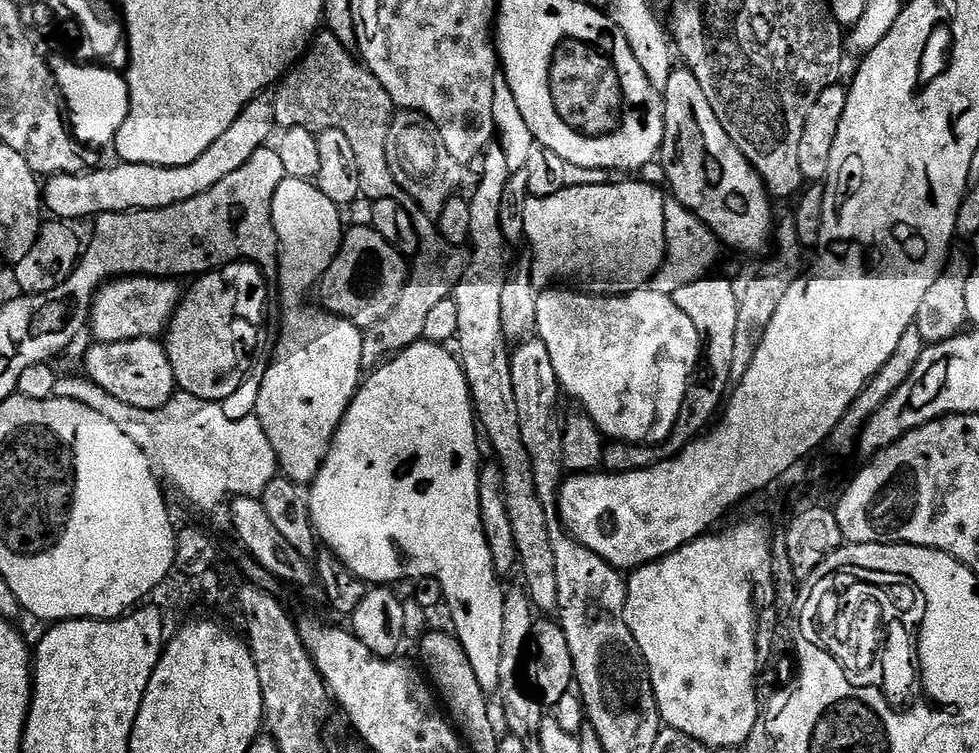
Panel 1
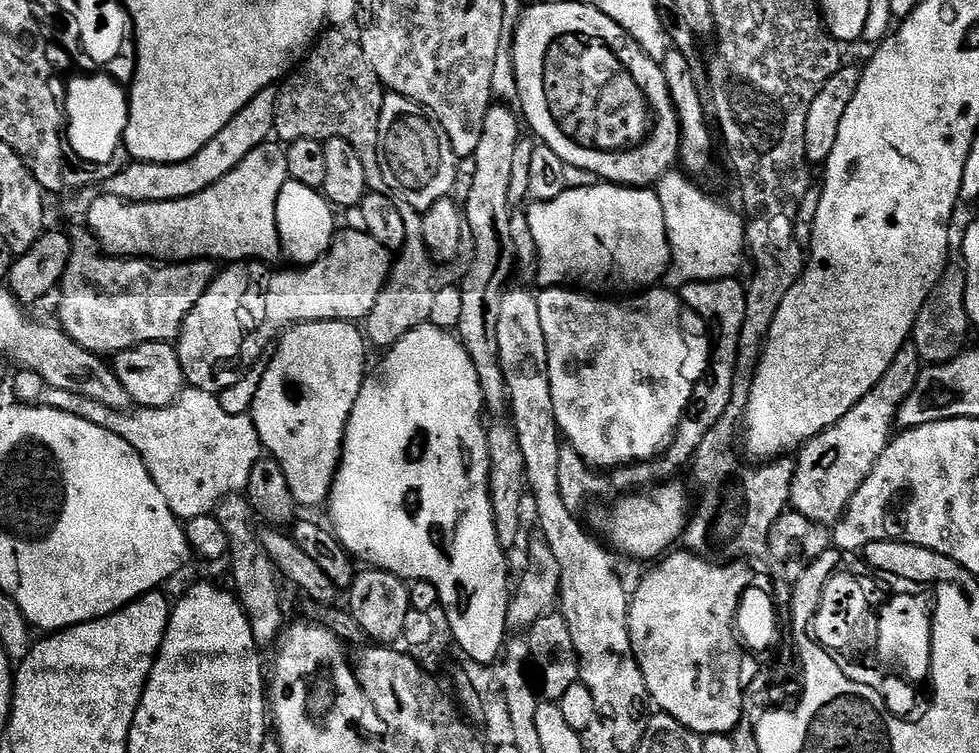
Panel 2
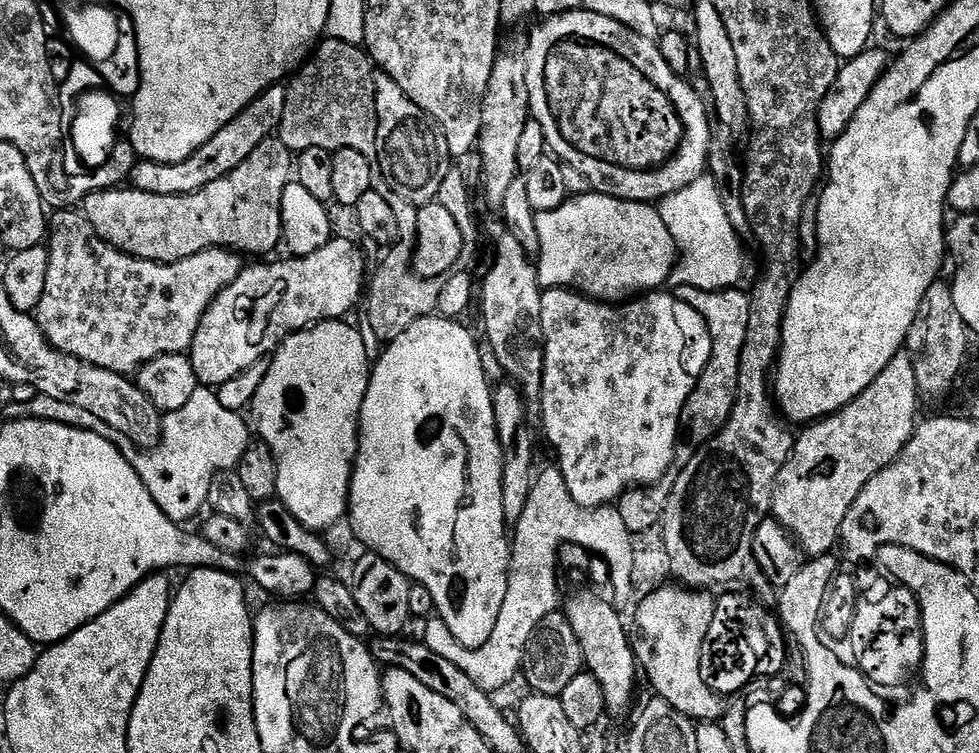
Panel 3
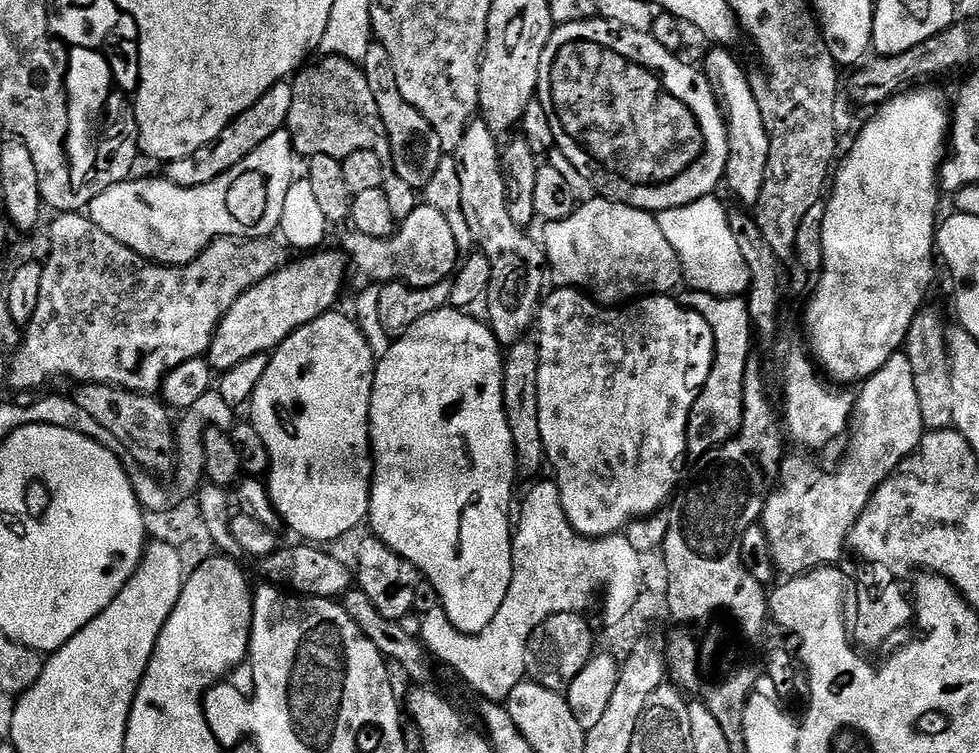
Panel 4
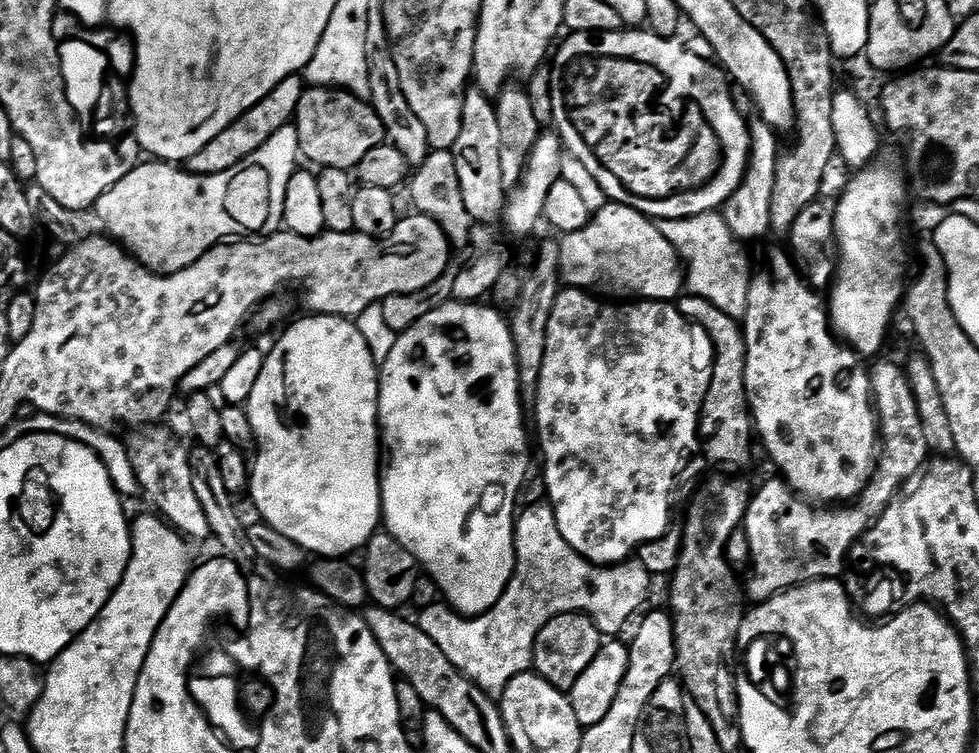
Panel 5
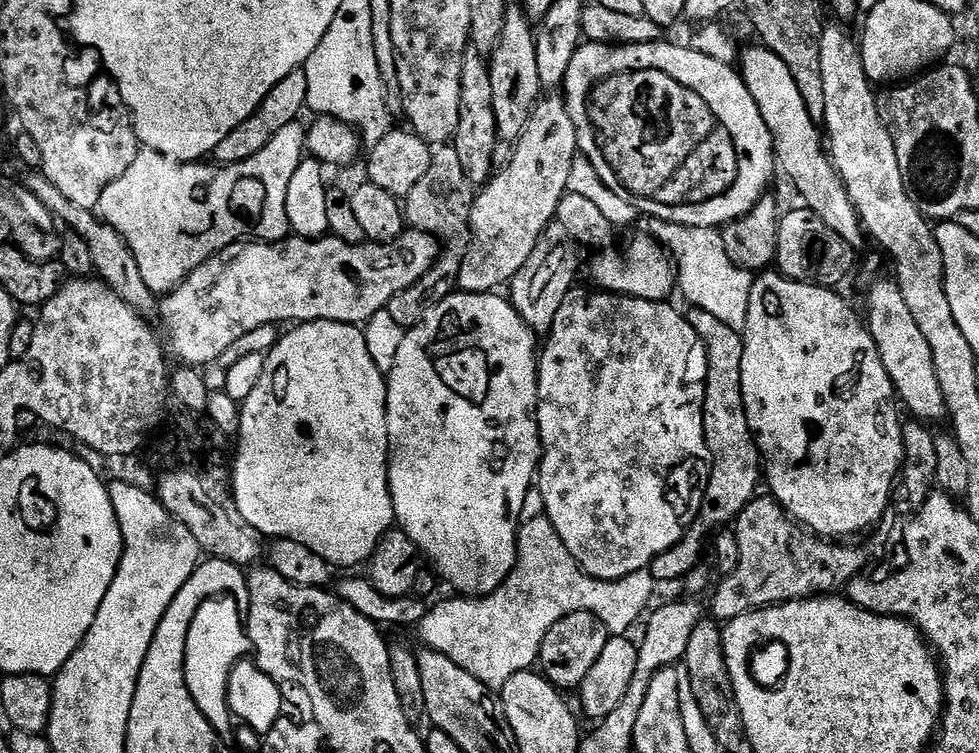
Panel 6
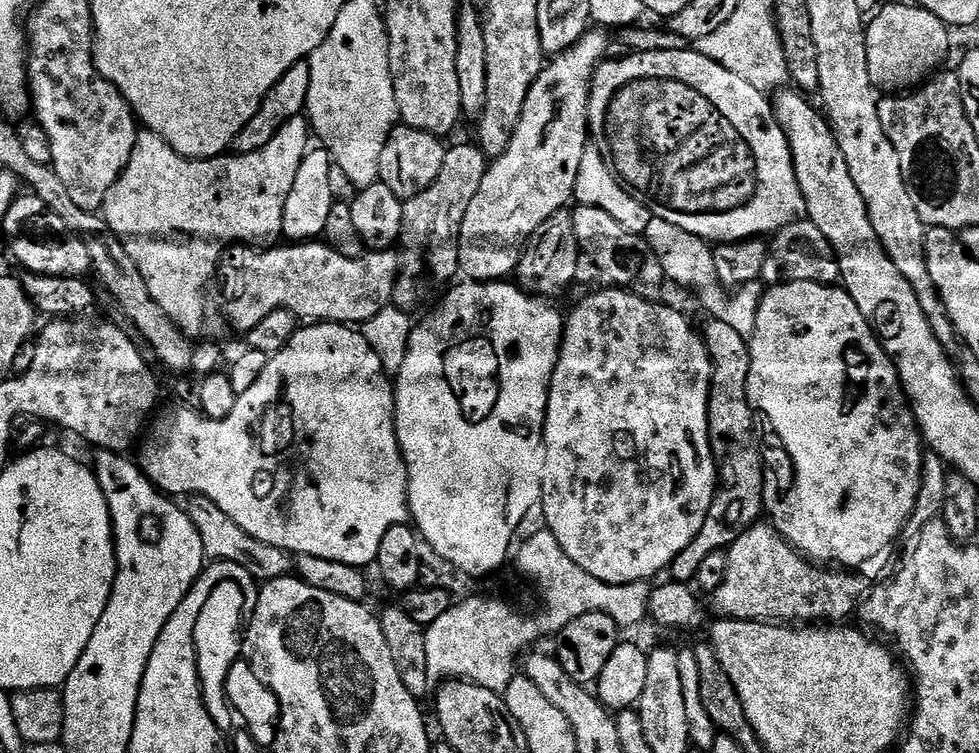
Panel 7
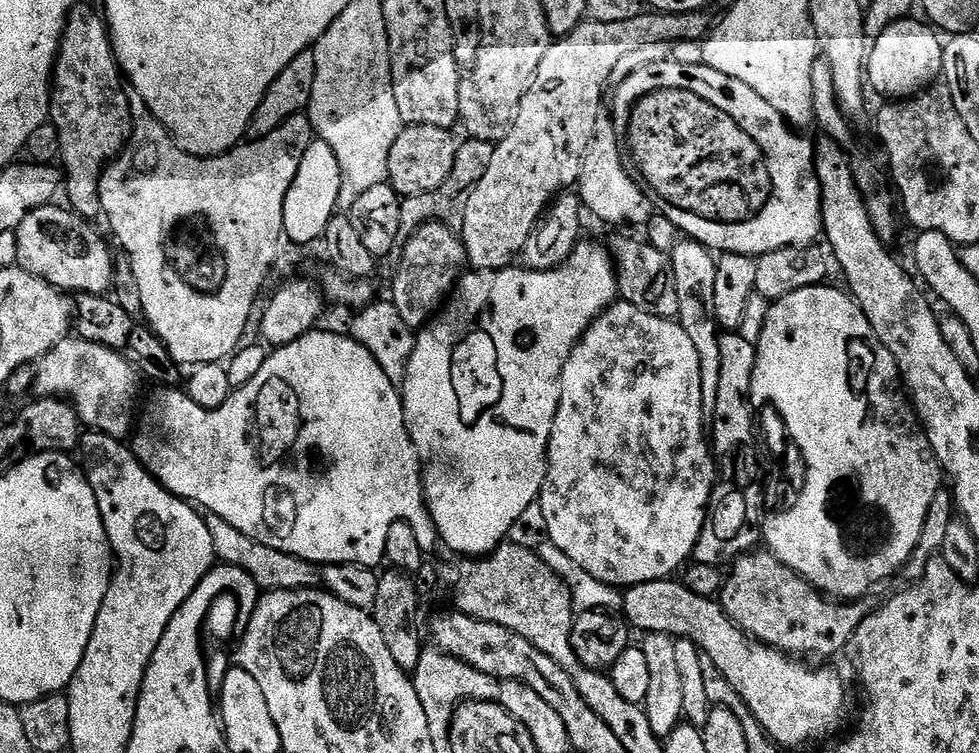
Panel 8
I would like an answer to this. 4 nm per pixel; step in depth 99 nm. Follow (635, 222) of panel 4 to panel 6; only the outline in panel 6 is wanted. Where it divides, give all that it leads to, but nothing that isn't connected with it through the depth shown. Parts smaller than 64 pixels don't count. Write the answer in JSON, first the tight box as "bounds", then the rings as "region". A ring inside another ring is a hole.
{"bounds":[592,235,678,300],"region":[[[651,235],[636,236],[628,244],[624,256],[613,250],[604,250],[592,260],[592,280],[597,289],[614,292],[618,296],[633,296],[639,300],[669,299],[668,295],[678,288],[676,265],[663,244]]]}

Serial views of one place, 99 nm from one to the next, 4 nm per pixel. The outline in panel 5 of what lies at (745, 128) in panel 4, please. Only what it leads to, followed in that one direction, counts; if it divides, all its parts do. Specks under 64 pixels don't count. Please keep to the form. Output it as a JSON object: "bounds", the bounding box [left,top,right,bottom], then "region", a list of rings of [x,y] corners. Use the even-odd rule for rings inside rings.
{"bounds":[722,118,782,242],"region":[[[759,118],[748,120],[748,133],[752,139],[752,152],[748,156],[748,168],[738,190],[724,203],[722,215],[726,226],[730,226],[732,235],[741,242],[760,240],[772,232],[770,222],[770,206],[774,198],[774,180],[778,174],[778,162],[782,155],[782,147],[776,139],[778,133],[767,122]]]}

